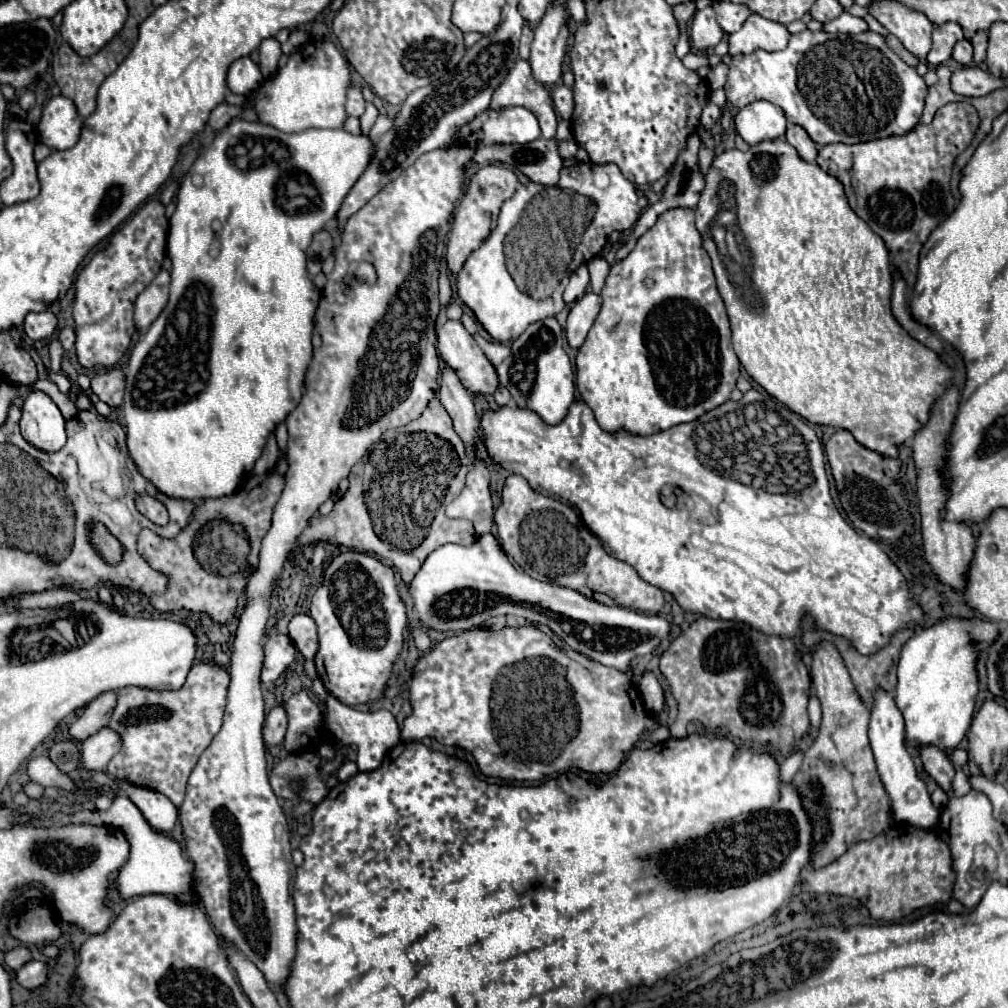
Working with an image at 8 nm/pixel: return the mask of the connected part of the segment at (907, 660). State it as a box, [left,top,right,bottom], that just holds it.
[895,617,999,751]

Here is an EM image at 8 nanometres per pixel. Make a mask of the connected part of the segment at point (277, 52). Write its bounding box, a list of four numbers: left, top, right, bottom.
[259,39,281,77]

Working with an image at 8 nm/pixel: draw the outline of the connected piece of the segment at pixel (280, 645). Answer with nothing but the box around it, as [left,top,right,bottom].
[261,633,295,685]

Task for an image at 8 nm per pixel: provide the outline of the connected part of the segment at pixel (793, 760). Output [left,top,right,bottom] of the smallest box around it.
[779,753,803,783]

